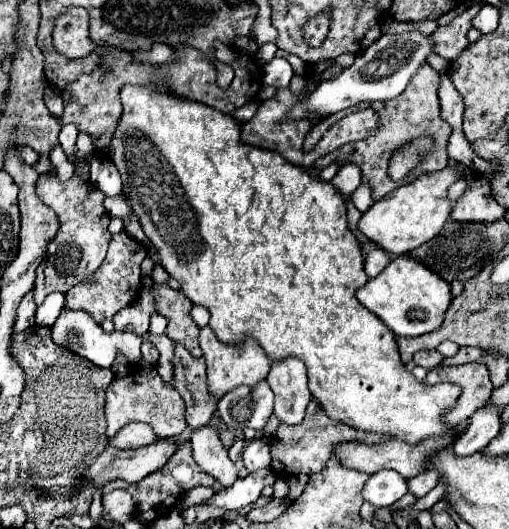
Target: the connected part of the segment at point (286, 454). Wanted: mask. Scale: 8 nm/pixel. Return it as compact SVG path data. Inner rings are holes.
M311 399L307 405L307 413L303 423L291 427L291 425L279 425L273 443L271 443L271 467L279 473L279 475L297 475L297 473L305 473L305 475L313 475L319 473L327 461L331 459L331 449L335 447L335 443L343 443L347 439L357 439L359 437L359 429L351 429L345 423L339 423L331 417L327 417L327 413L323 411L323 407Z

